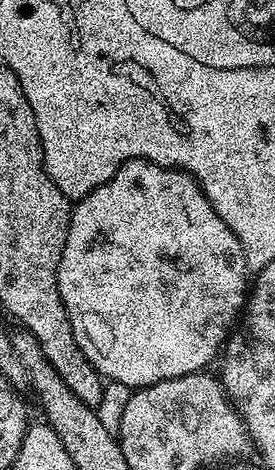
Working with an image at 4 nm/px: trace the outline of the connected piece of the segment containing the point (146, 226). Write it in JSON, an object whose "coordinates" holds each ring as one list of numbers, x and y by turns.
{"coordinates":[[132,158,129,162,123,163,99,188,95,188,83,199,80,199,72,207,69,215,69,231,67,232,67,244,63,248,63,256,59,260,57,269,57,287,61,293,63,304,69,313,71,328,75,332,75,340,91,360,91,364,99,373,110,382,118,382,130,388,140,388,150,386,156,382,162,382,168,378,182,378,188,374,195,374,206,369,205,366,213,357,222,353,223,347,242,313,247,301,247,267,243,248,223,224,223,220,211,208,205,193,201,191,201,186,197,183,192,174,187,174,183,170,160,166,154,162,148,162,145,158]]}

